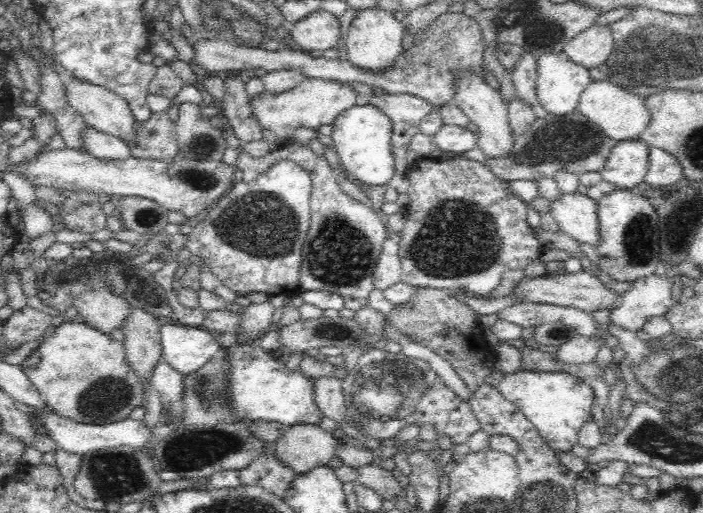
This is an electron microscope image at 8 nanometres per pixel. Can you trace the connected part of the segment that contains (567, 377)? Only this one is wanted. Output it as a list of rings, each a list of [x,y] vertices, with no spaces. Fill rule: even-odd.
[[[520,370],[507,373],[497,389],[505,400],[522,412],[546,445],[554,451],[569,452],[577,444],[580,428],[593,418],[591,411],[596,396],[591,383],[586,383],[570,373]]]

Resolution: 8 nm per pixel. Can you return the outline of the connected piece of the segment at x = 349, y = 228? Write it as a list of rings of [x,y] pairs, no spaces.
[[[287,142],[278,149],[270,151],[262,158],[252,158],[241,150],[236,167],[243,173],[254,170],[258,175],[267,173],[278,161],[290,160],[306,169],[312,179],[310,200],[309,229],[303,244],[300,269],[300,292],[327,290],[342,297],[367,300],[374,290],[374,271],[377,265],[383,242],[388,236],[386,219],[368,205],[356,202],[344,193],[340,186],[343,173],[333,168],[320,151],[313,151],[308,145]]]

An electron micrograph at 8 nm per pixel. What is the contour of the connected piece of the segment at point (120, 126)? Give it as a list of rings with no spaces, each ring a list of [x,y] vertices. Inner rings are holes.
[[[69,76],[64,78],[64,84],[67,85],[66,93],[69,105],[82,115],[85,124],[124,141],[128,146],[135,141],[137,137],[135,124],[138,120],[134,118],[126,100],[110,91],[110,89],[69,78]]]

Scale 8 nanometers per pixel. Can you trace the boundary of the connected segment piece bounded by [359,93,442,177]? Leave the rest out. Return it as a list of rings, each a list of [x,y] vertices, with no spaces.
[[[390,93],[372,97],[360,95],[359,100],[363,104],[378,107],[392,121],[391,151],[395,162],[395,174],[408,176],[410,165],[406,162],[405,156],[410,141],[414,134],[421,132],[419,126],[422,119],[434,111],[439,112],[442,104],[432,104],[418,96]]]

